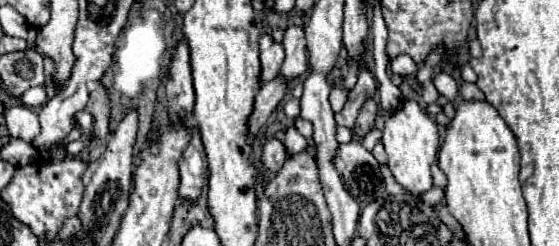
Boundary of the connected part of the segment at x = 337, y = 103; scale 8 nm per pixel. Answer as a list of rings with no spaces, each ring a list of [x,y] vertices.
[[[333,87],[333,89],[331,89],[331,95],[329,95],[329,101],[331,101],[333,111],[339,111],[339,109],[343,107],[343,103],[347,101],[347,91]]]

